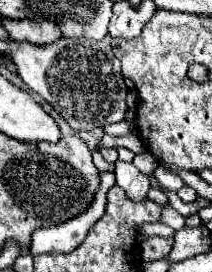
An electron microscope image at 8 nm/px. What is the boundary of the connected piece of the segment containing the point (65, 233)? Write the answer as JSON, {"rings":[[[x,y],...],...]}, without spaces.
{"rings":[[[99,173],[99,189],[97,189],[97,199],[89,203],[87,211],[77,215],[77,219],[69,219],[69,223],[59,223],[57,227],[41,227],[33,233],[31,237],[31,255],[41,255],[41,253],[65,253],[73,251],[79,247],[93,223],[105,215],[105,205],[107,205],[107,191],[109,187],[115,185],[115,177],[111,173]]]}

